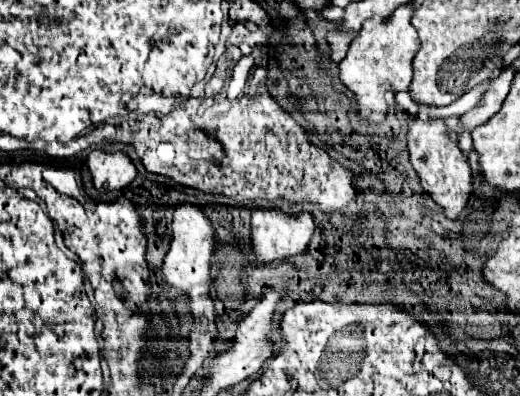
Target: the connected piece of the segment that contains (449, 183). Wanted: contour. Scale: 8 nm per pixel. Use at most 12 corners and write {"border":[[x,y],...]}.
{"border":[[407,116],[409,162],[449,220],[473,194],[445,120]]}

